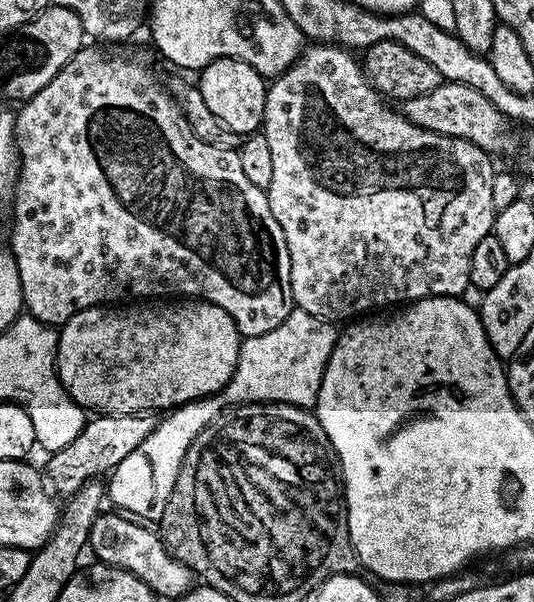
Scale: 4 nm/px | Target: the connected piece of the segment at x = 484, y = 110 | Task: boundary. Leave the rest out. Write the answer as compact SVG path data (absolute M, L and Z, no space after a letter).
M441 81L438 88L426 92L422 96L414 96L402 103L402 113L418 128L426 128L430 132L438 132L442 136L454 136L482 148L489 156L504 154L512 146L512 130L510 119L478 88L470 88L461 82Z

